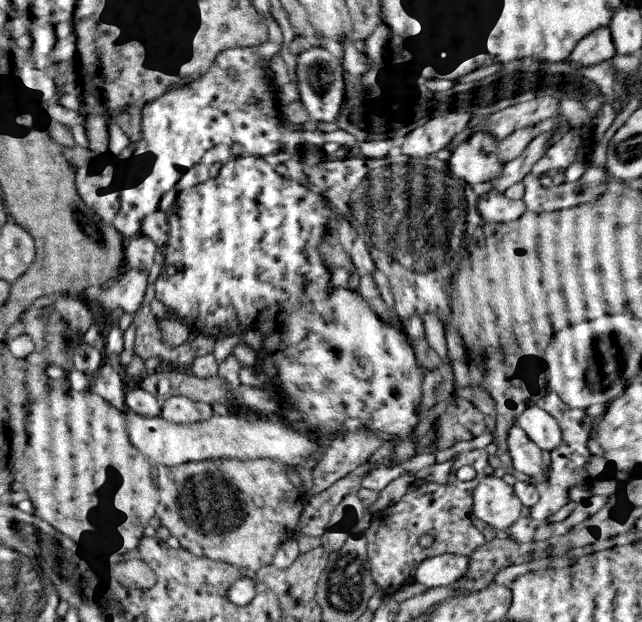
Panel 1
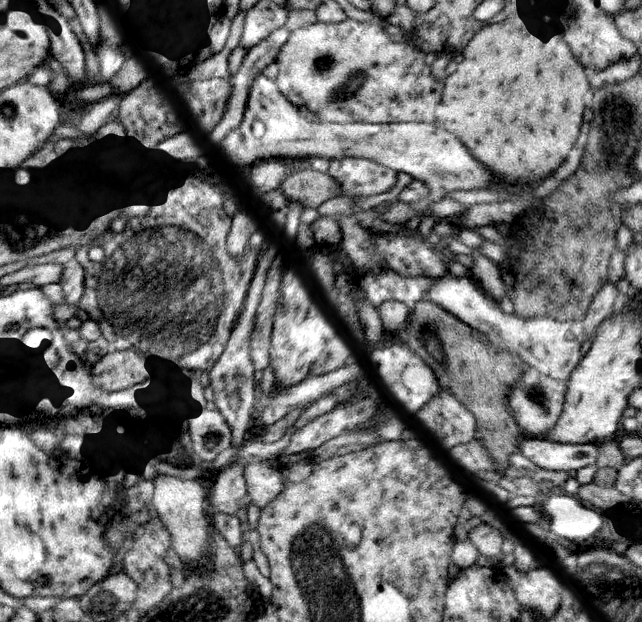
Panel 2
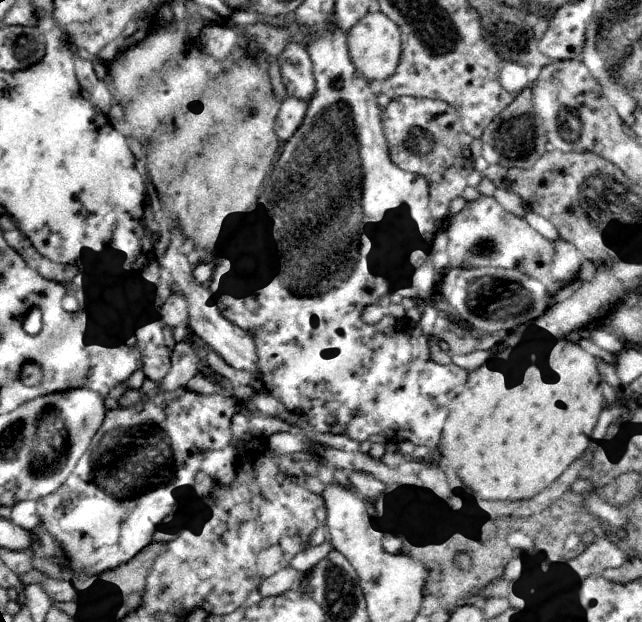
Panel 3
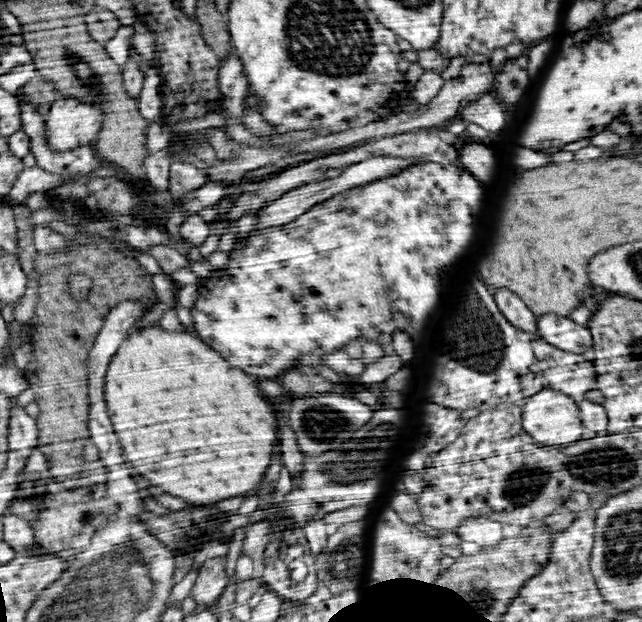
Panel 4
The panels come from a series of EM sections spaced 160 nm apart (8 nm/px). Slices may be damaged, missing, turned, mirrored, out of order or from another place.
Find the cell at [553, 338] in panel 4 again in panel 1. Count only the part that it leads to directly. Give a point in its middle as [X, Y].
[542, 430]

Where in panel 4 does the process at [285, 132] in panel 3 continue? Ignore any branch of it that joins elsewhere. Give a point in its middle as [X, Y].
[513, 309]

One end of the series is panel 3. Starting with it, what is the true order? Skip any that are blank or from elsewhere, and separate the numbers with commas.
3, 4, 1, 2

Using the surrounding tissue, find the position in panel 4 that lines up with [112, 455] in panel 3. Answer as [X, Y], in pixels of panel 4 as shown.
[346, 15]

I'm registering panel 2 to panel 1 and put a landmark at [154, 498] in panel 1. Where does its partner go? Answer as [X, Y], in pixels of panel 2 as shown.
[440, 95]

